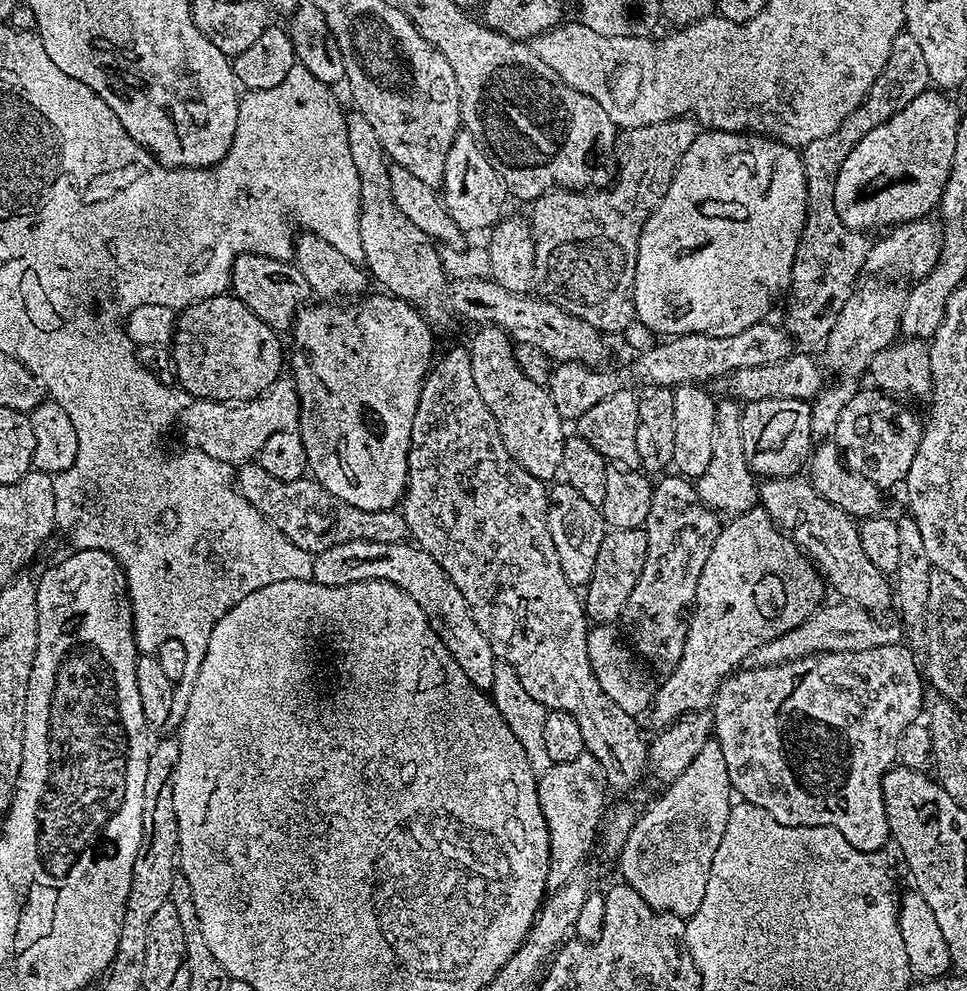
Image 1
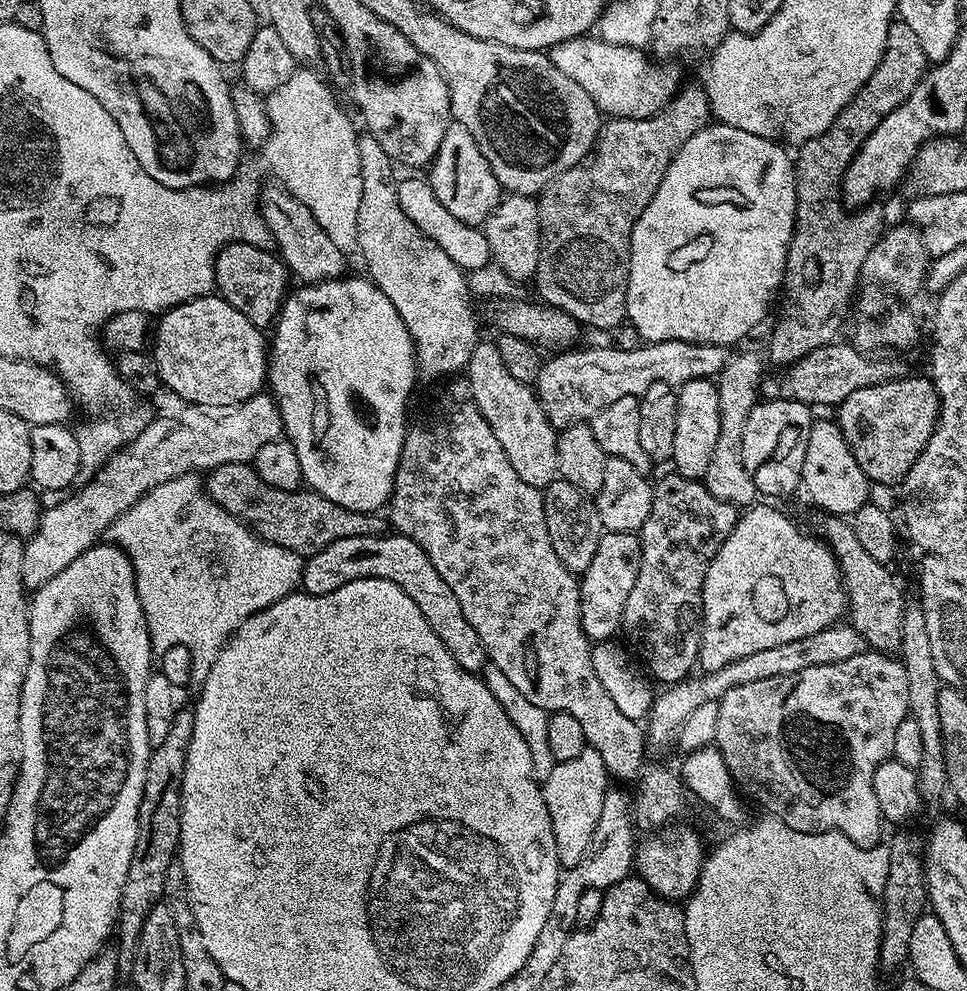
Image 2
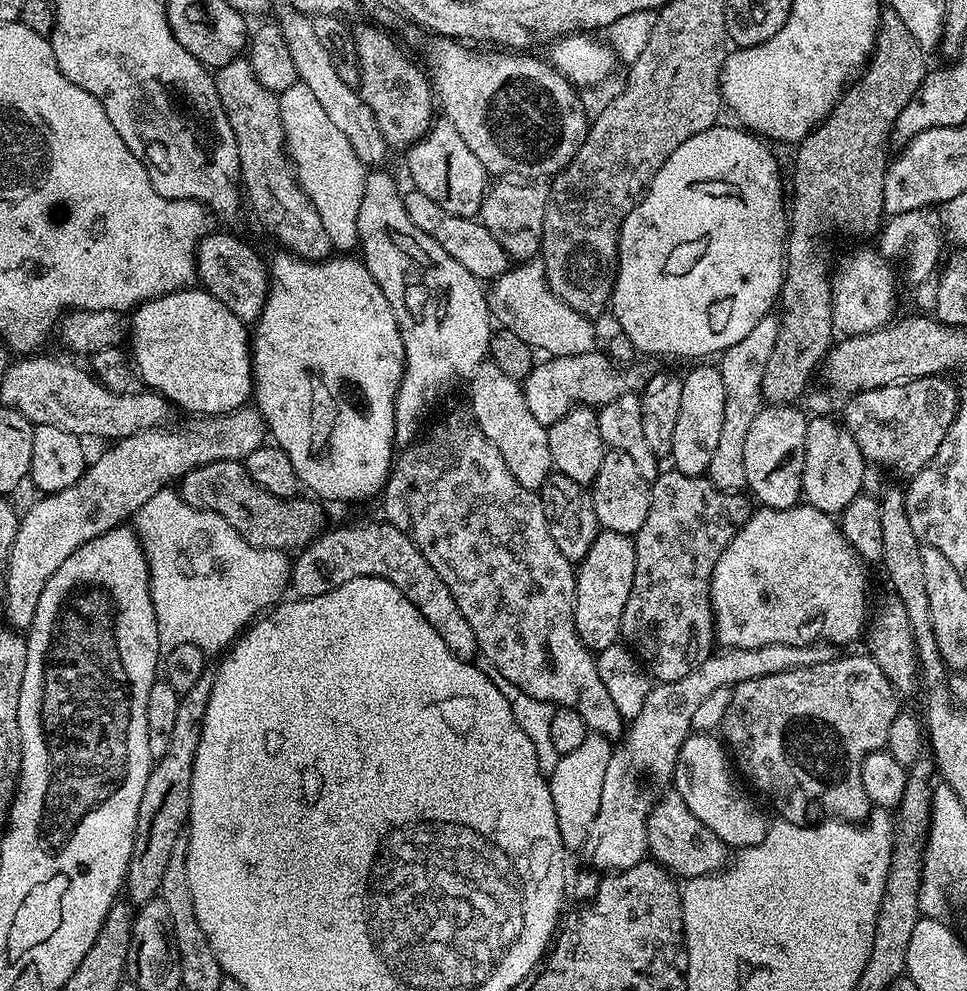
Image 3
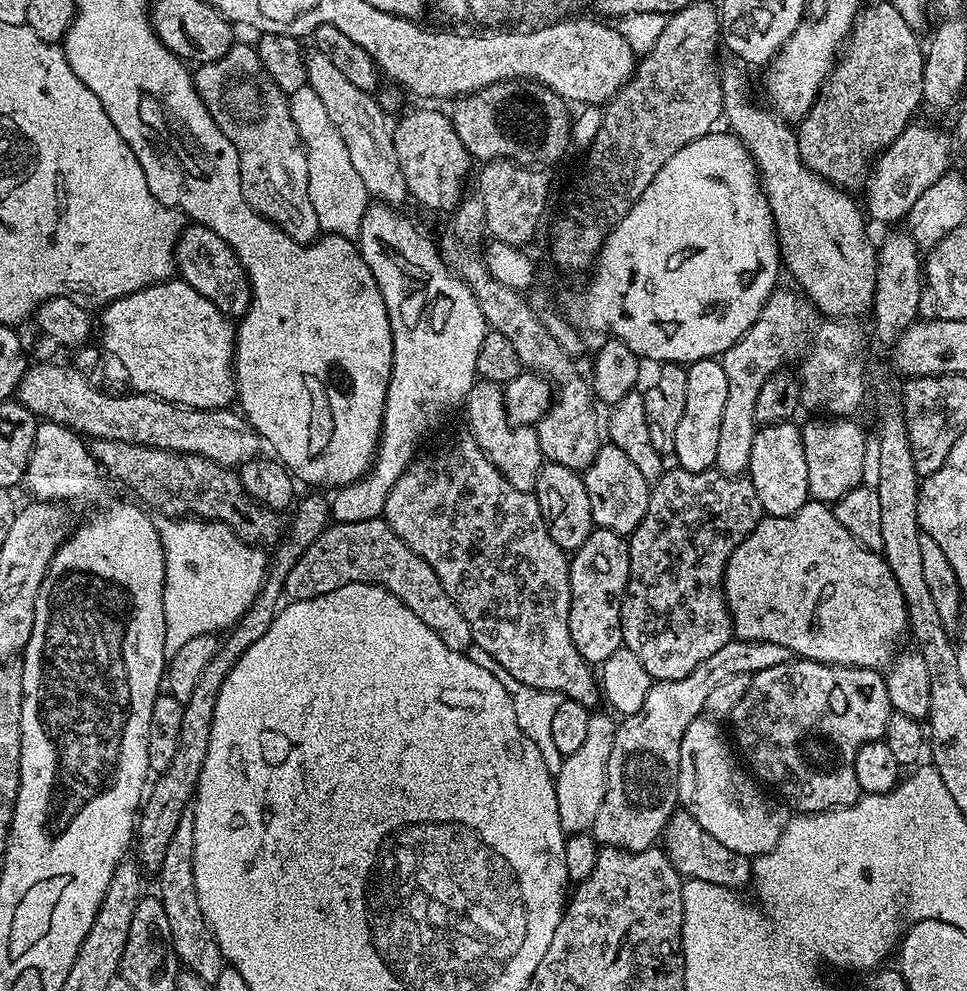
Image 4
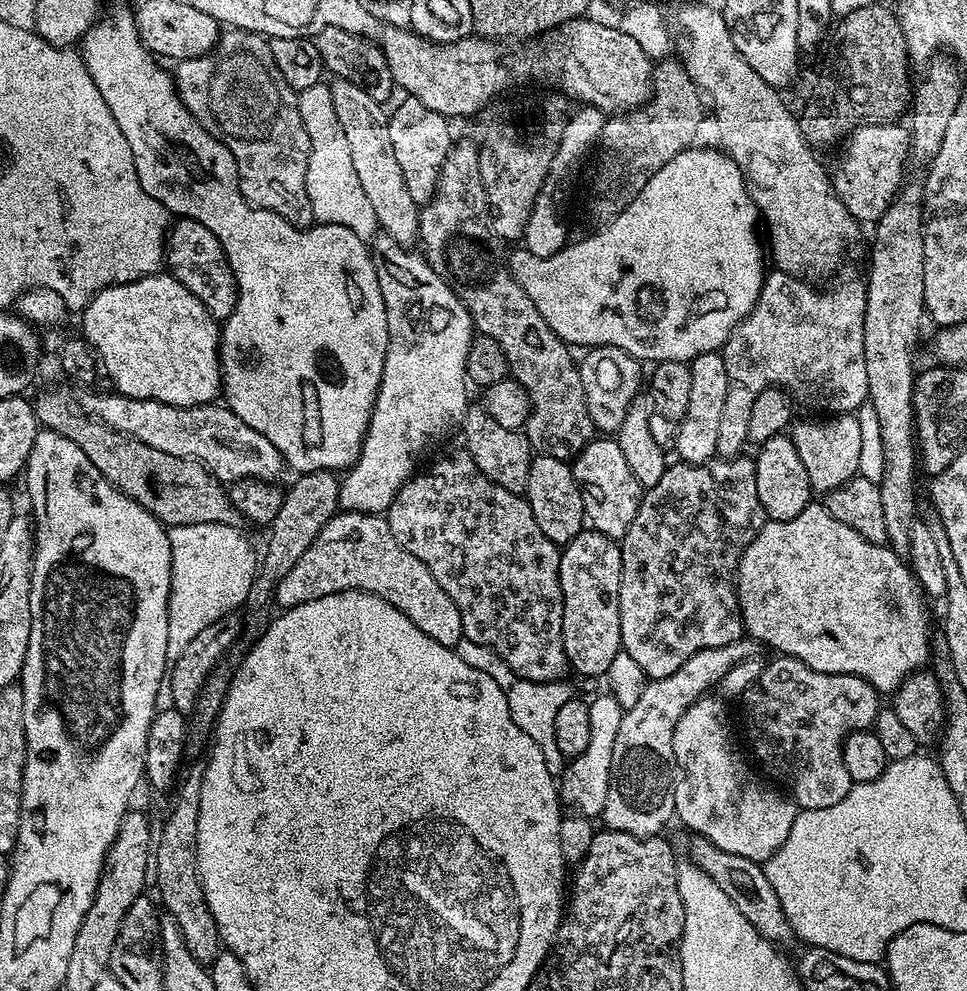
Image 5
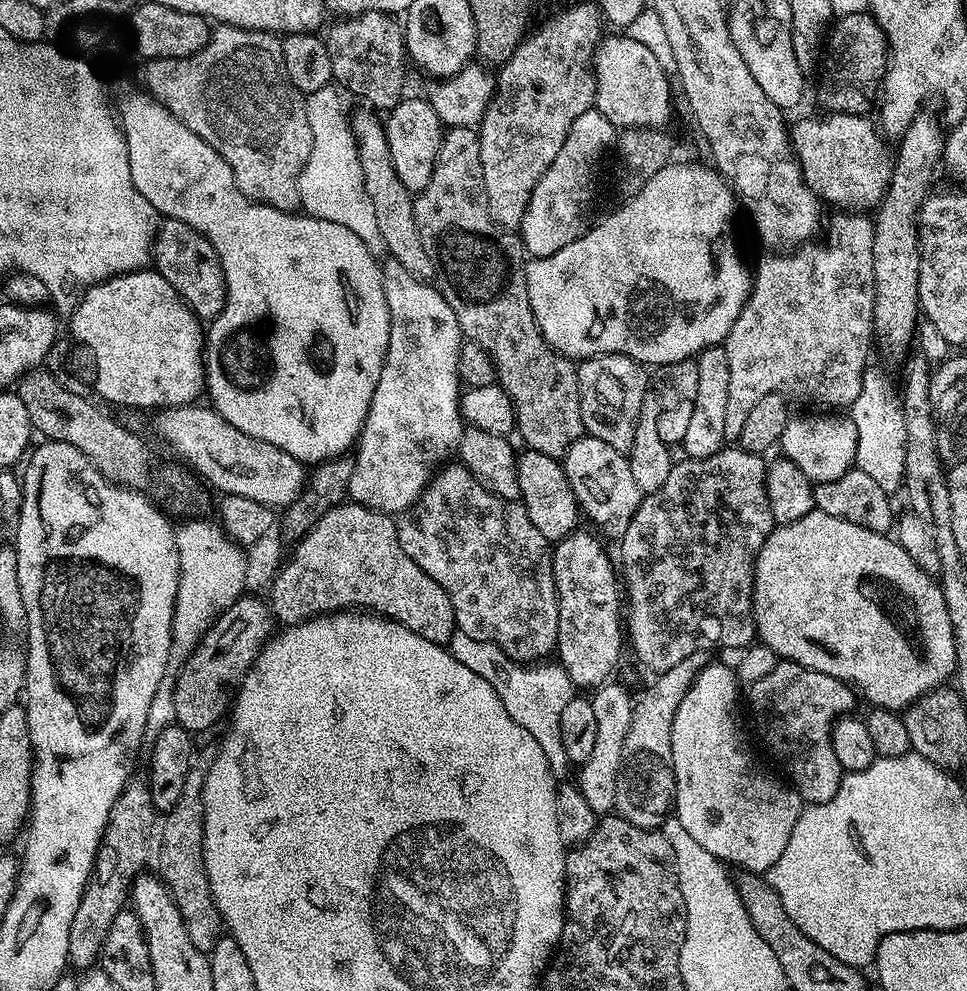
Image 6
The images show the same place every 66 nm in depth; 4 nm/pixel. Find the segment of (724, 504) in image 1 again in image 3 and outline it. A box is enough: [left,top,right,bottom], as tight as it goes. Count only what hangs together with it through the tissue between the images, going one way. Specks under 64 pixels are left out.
[706,315,780,492]

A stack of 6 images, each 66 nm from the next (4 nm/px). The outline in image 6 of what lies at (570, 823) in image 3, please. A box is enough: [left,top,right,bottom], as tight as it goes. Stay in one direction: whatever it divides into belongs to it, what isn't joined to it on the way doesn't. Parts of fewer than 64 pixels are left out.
[578,682,634,814]

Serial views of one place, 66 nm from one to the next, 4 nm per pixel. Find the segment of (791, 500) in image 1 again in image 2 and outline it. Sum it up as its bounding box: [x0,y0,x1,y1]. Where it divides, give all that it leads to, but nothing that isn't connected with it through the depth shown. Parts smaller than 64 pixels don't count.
[819,515,906,654]

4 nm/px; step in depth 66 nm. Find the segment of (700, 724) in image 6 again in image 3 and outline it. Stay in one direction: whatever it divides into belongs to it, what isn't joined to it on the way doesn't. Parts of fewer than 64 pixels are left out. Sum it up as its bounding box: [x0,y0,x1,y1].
[674,732,770,849]

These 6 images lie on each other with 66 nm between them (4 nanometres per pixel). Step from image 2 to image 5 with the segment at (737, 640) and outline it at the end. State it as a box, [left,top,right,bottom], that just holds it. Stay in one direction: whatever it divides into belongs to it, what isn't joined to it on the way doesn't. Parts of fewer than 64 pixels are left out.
[736,503,934,694]

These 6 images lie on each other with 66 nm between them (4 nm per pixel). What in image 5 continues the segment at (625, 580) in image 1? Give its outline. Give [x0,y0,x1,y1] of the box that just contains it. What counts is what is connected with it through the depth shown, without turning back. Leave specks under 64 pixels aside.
[560,530,622,677]

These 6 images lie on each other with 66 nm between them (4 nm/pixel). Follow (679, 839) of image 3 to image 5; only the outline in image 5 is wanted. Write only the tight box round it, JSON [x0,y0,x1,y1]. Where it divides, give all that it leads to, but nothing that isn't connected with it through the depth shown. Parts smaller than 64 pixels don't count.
[688,835,797,946]

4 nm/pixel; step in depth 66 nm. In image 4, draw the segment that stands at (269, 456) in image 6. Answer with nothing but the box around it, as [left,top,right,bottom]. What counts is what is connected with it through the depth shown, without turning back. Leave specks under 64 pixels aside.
[16,363,259,468]

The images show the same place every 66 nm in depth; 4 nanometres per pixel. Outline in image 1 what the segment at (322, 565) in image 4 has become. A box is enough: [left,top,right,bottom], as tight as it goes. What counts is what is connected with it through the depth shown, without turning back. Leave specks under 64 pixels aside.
[312,542,496,693]

